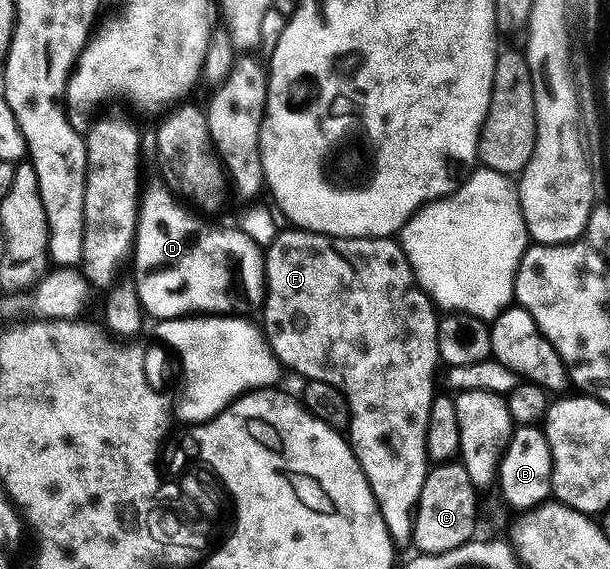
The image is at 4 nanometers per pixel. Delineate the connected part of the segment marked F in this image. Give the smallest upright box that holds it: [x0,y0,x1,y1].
[261,228,441,547]

